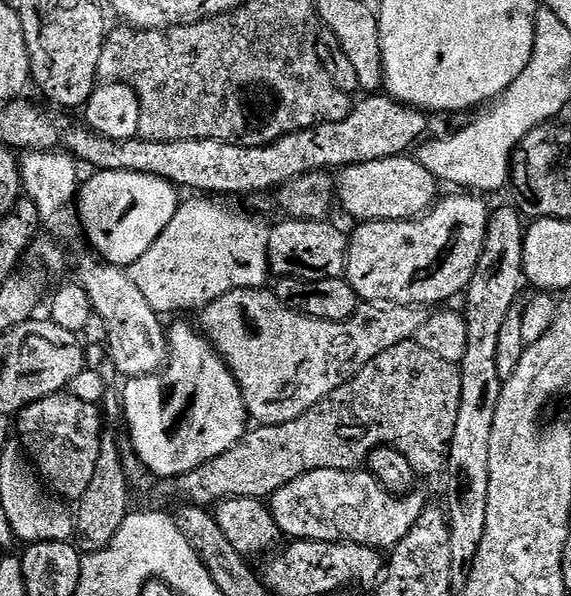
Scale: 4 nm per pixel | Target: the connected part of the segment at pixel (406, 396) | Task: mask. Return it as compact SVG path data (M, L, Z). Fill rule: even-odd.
M415 339L390 346L374 362L362 366L350 382L338 386L322 402L315 404L306 414L281 424L266 424L245 431L244 437L226 454L202 462L194 470L181 476L164 478L159 481L160 492L164 496L177 496L184 504L197 506L215 506L230 498L271 498L286 482L310 474L310 470L346 470L359 469L376 448L397 448L406 454L410 466L421 477L443 473L448 462L450 442L454 438L454 425L458 422L458 406L462 406L462 378L459 367L443 358L437 358L425 350Z

